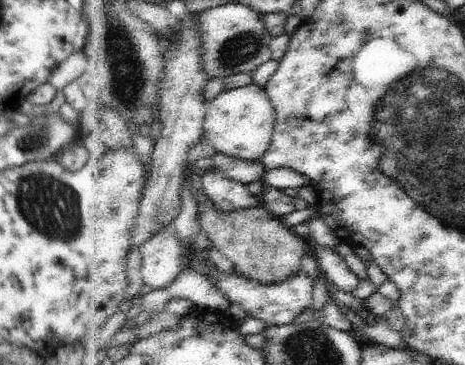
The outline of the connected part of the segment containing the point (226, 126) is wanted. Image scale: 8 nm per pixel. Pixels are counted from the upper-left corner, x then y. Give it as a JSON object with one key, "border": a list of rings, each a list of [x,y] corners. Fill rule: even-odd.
{"border":[[[251,84],[222,93],[208,106],[208,118],[204,127],[204,139],[216,148],[217,152],[239,157],[247,161],[261,162],[276,138],[278,111],[266,86]]]}

